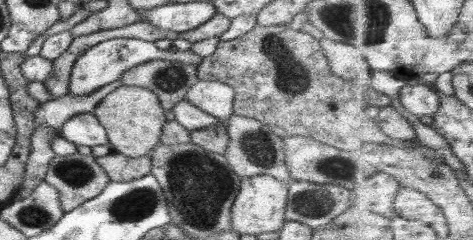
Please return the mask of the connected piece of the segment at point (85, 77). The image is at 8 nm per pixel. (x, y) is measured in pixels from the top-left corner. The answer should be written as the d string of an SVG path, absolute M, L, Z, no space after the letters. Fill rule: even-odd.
M111 39L85 50L85 54L80 55L74 63L69 79L69 91L67 93L76 96L85 96L107 84L113 83L115 80L121 79L123 72L127 68L135 67L141 63L154 59L164 60L184 60L184 53L177 50L159 49L153 42L147 42L139 39Z

